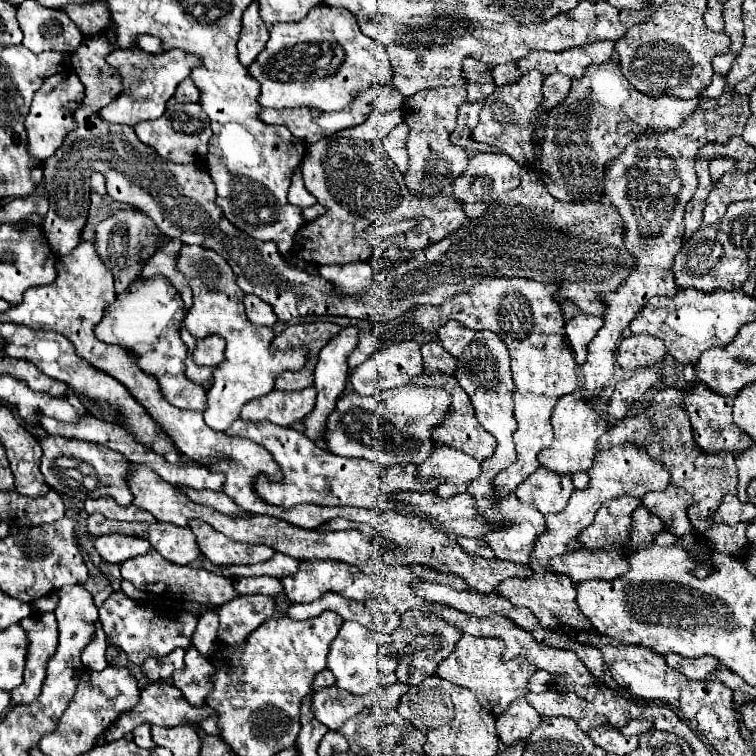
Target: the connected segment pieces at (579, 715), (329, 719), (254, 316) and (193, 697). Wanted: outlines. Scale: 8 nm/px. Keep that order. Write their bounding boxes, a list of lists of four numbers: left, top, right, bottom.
[[526,691,608,733],[312,685,378,729],[244,295,278,327],[174,647,214,705]]

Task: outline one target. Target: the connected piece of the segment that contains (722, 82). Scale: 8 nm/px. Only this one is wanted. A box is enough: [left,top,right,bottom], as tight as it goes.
[706,73,726,99]

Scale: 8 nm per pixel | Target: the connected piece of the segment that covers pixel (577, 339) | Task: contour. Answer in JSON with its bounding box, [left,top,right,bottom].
[566,315,604,365]

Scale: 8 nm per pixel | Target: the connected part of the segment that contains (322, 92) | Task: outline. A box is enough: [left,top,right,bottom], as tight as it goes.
[248,5,392,111]

